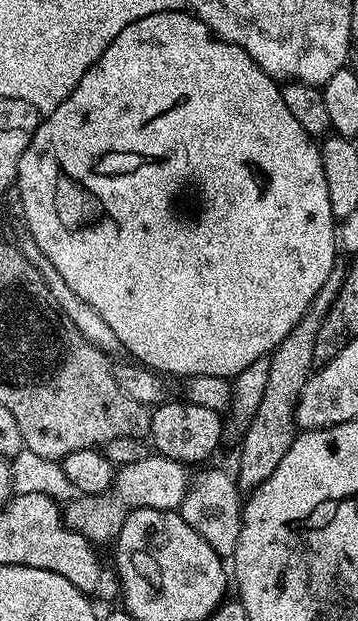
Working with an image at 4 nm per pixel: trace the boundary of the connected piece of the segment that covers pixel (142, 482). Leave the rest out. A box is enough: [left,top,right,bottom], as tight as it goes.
[64,454,189,546]

